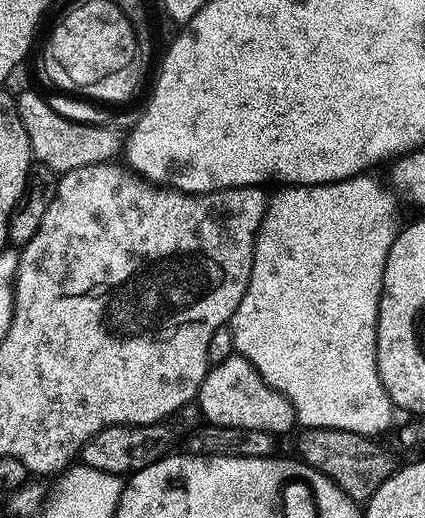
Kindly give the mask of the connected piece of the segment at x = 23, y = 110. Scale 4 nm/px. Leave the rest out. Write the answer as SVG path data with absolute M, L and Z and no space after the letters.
M25 90L22 94L18 93L16 99L19 120L23 120L23 129L27 132L27 140L31 140L31 152L34 159L40 165L54 170L58 176L71 172L75 168L87 168L100 162L113 162L116 159L116 154L118 157L122 151L122 135L117 135L109 126L96 126L93 122L76 122L75 119L60 114L55 107L49 106L48 100L40 98L33 90Z

